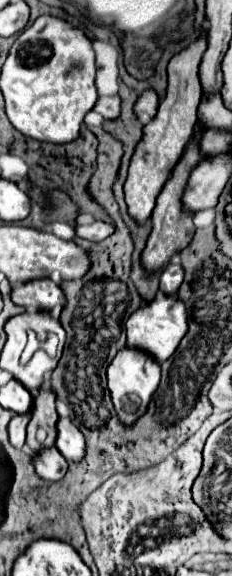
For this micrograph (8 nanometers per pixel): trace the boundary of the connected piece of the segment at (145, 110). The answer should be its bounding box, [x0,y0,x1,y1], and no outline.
[133,90,159,120]

